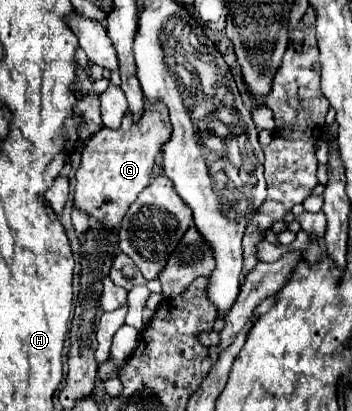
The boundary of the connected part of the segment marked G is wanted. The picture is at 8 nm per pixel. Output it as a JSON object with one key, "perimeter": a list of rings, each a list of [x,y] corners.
{"perimeter":[[[145,98],[145,112],[135,122],[127,112],[117,130],[101,128],[81,150],[81,164],[75,172],[75,196],[73,202],[89,216],[103,220],[107,226],[119,226],[129,206],[137,200],[139,192],[149,186],[155,158],[161,146],[171,138],[169,112],[163,102],[149,102]]]}

